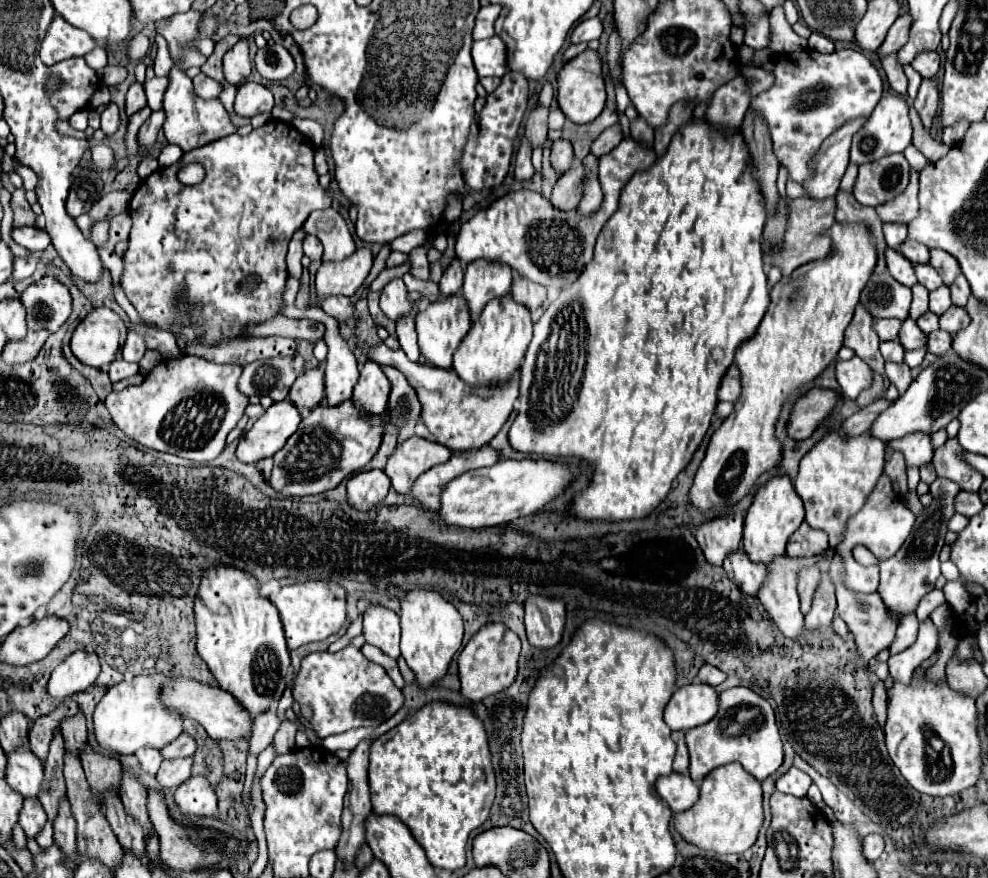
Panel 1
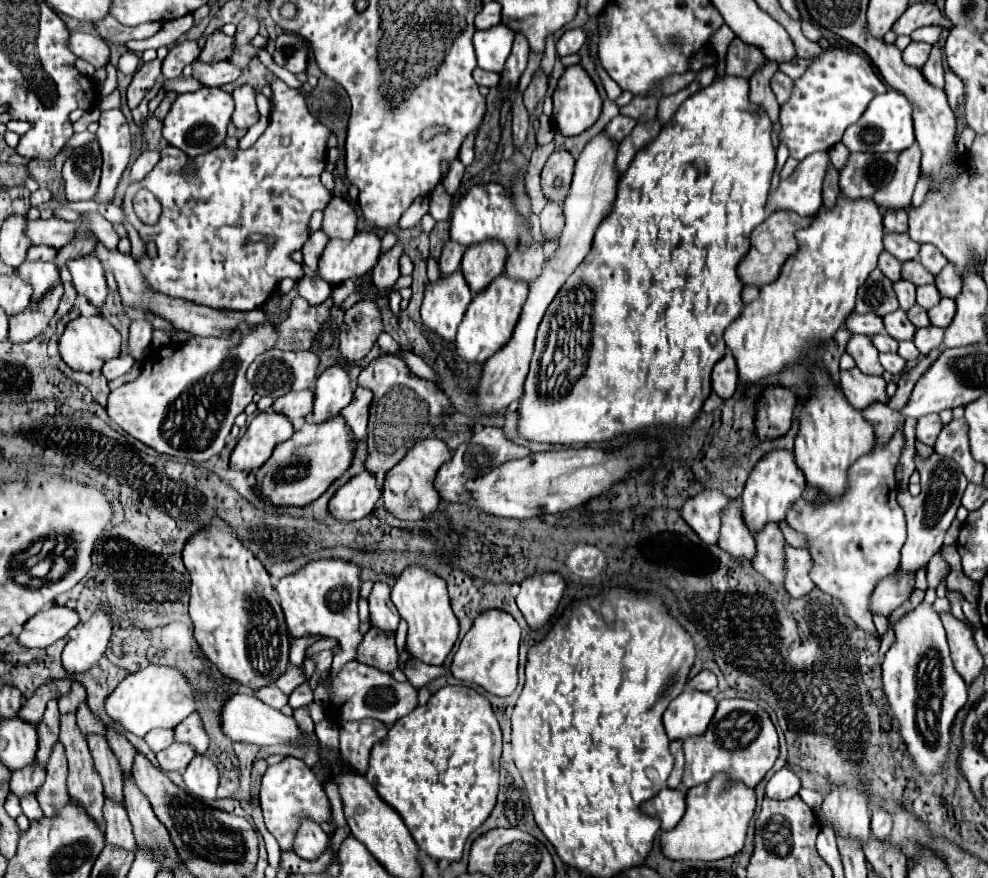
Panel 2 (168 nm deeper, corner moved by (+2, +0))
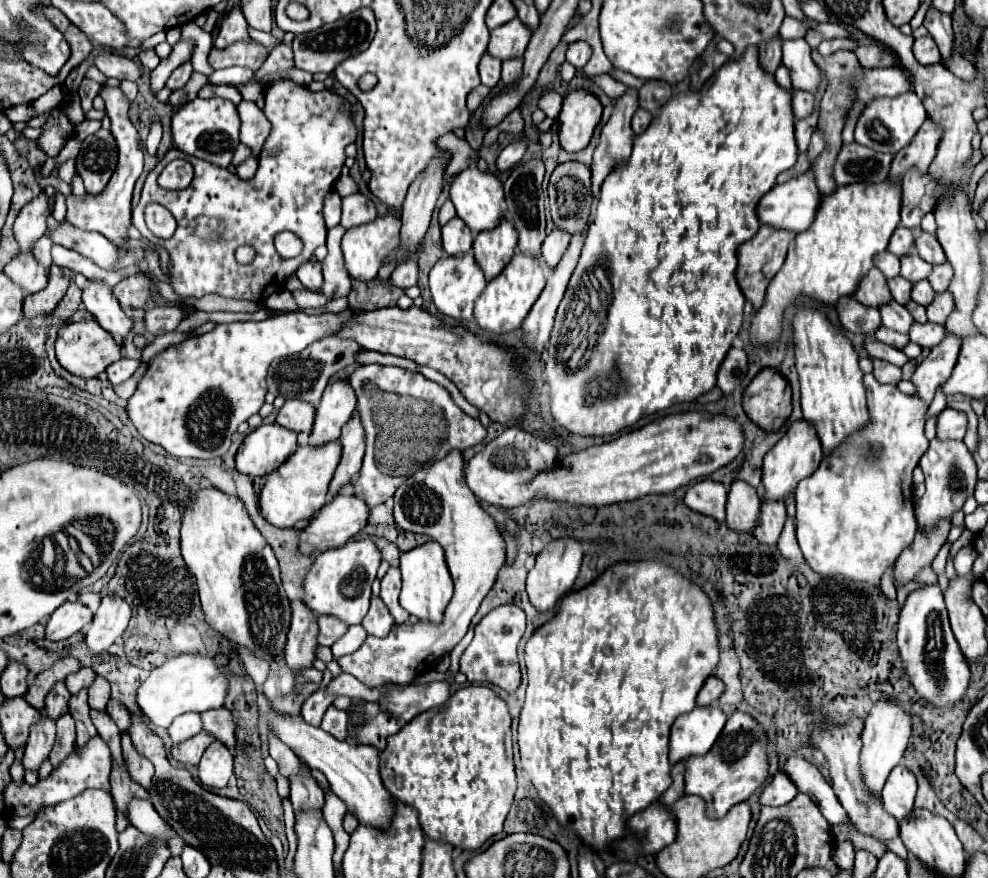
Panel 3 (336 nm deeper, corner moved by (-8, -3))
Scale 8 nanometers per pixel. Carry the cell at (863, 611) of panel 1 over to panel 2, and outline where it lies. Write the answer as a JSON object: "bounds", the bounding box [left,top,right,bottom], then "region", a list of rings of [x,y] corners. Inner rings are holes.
{"bounds":[871,575,915,615],"region":[[[887,575],[877,583],[873,597],[871,597],[871,611],[881,615],[891,615],[893,609],[897,609],[903,601],[909,599],[909,595],[915,589],[915,575],[905,575],[905,579],[893,579],[893,575]]]}

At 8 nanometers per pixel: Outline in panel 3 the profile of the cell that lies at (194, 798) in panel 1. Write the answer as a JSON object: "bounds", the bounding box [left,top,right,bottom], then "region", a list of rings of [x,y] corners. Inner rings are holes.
{"bounds":[197,742,233,790],"region":[[[213,742],[197,768],[201,784],[207,790],[219,790],[225,788],[233,776],[233,756],[221,742]]]}

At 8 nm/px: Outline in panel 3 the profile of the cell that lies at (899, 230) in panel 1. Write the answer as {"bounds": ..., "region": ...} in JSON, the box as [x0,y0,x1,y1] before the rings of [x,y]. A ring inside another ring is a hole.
{"bounds":[901,174,931,228],"region":[[[907,174],[901,182],[901,226],[903,228],[919,228],[923,214],[931,212],[931,180],[927,176],[919,178],[919,174]]]}

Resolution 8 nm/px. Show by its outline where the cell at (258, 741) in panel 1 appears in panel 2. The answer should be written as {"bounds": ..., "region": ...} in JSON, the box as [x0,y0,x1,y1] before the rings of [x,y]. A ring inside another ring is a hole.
{"bounds":[257,685,287,709],"region":[[[275,685],[257,689],[257,697],[259,697],[263,703],[267,703],[267,705],[271,705],[271,707],[275,707],[275,709],[281,709],[281,707],[287,703],[287,695],[285,695],[281,689],[277,689]]]}

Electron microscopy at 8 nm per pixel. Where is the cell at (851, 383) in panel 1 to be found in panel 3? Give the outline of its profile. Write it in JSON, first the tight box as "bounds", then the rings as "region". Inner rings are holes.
{"bounds":[795,374,929,588],"region":[[[873,374],[863,376],[867,388],[867,408],[871,426],[851,442],[851,450],[843,458],[823,458],[819,470],[795,490],[797,500],[797,540],[807,564],[821,576],[841,576],[855,588],[877,588],[889,566],[895,564],[899,554],[911,546],[915,538],[913,516],[913,480],[911,472],[925,454],[929,442],[923,434],[927,406],[917,396],[907,396],[895,386],[879,384]]]}

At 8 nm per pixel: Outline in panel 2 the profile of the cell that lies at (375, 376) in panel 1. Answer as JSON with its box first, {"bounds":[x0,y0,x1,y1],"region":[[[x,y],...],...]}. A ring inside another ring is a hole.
{"bounds":[341,387,371,441],"region":[[[357,387],[353,393],[353,401],[349,407],[341,411],[341,417],[345,419],[345,425],[351,429],[353,439],[361,441],[367,435],[367,419],[369,419],[369,405],[371,405],[371,391]]]}

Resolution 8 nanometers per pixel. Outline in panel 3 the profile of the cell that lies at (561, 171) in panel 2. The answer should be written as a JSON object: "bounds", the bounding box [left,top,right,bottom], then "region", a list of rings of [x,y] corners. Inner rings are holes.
{"bounds":[547,160,593,234],"region":[[[575,160],[559,164],[551,174],[547,190],[551,200],[551,216],[559,228],[569,234],[577,234],[589,224],[593,198],[591,174],[585,164]]]}

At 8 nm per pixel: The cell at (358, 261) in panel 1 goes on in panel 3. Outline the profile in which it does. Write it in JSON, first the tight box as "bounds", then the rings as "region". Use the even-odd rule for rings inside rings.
{"bounds":[343,216,399,282],"region":[[[377,216],[367,226],[355,226],[343,236],[345,268],[351,278],[369,282],[387,254],[399,246],[399,216]]]}

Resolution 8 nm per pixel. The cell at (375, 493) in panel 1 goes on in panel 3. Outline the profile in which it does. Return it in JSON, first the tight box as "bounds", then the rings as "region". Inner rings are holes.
{"bounds":[299,496,369,554],"region":[[[335,496],[329,504],[323,506],[323,510],[319,510],[319,514],[309,522],[309,526],[301,532],[299,540],[301,540],[301,552],[311,554],[311,552],[323,552],[333,548],[339,548],[341,544],[345,544],[351,536],[355,536],[359,530],[365,528],[369,518],[369,508],[367,502],[359,496]]]}

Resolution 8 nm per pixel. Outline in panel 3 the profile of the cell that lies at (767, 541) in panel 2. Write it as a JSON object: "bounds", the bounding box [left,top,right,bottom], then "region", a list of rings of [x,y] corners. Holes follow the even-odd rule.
{"bounds":[753,502,787,546],"region":[[[761,502],[761,514],[759,514],[759,522],[753,536],[761,544],[777,546],[785,520],[787,520],[787,512],[781,502]]]}

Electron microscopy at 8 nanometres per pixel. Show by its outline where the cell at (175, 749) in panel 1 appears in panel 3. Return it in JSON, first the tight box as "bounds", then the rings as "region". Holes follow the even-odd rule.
{"bounds":[201,708,235,748],"region":[[[219,708],[219,710],[207,710],[201,714],[203,730],[209,732],[215,740],[223,742],[227,748],[235,748],[235,724],[231,720],[229,710]]]}

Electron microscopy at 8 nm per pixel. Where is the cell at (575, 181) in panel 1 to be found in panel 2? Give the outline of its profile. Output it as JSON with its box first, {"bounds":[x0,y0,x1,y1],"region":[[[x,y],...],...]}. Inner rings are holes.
{"bounds":[541,203,565,245],"region":[[[547,203],[545,209],[541,211],[541,231],[543,231],[543,241],[545,245],[553,245],[557,237],[561,235],[565,217],[563,217],[563,205],[561,203]]]}

